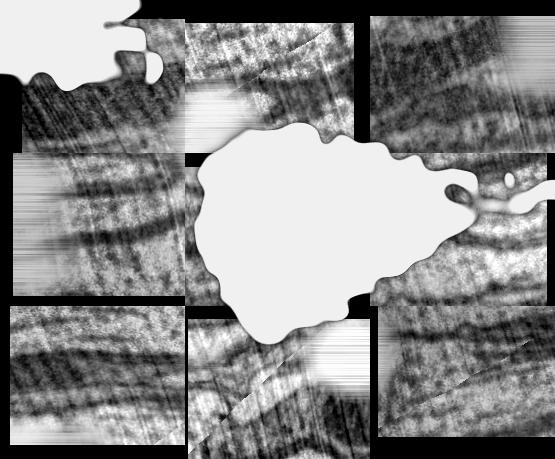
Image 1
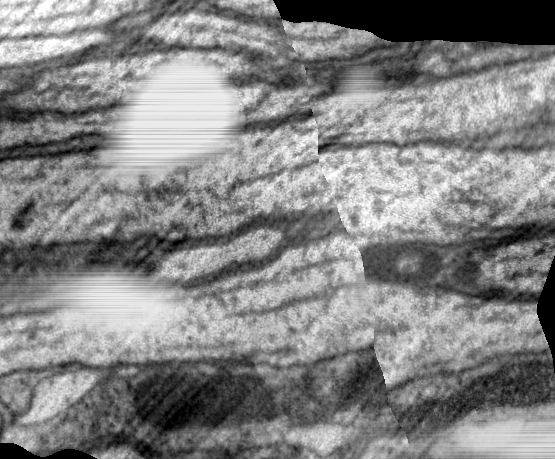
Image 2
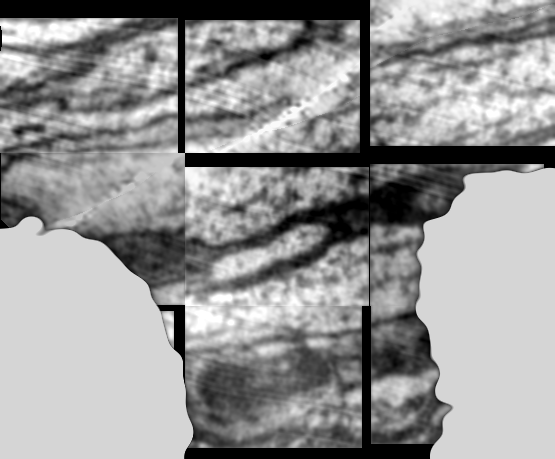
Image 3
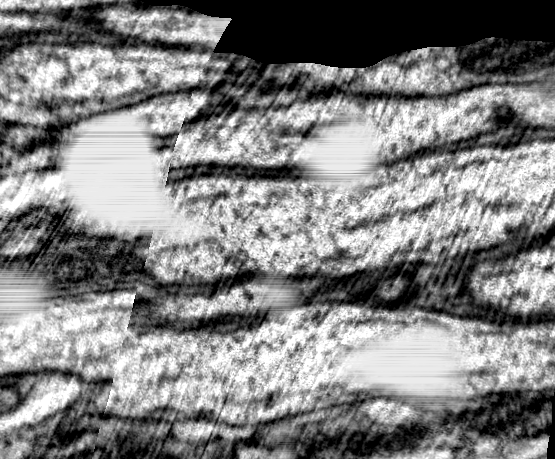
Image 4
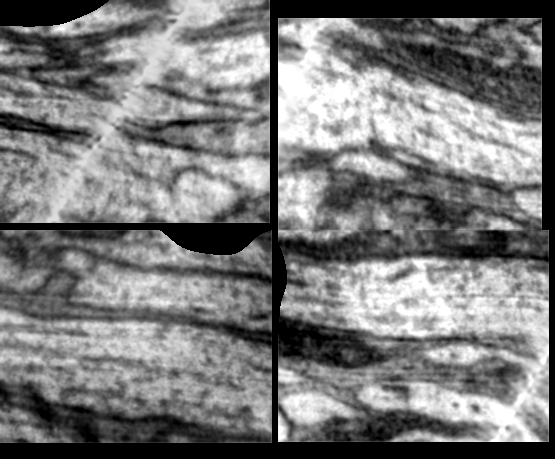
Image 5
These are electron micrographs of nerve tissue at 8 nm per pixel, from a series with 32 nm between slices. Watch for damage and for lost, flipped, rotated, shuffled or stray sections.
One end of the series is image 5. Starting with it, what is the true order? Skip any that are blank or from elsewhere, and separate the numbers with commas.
5, 4, 3, 2, 1

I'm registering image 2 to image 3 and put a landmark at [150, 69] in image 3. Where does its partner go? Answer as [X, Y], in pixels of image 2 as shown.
[69, 94]

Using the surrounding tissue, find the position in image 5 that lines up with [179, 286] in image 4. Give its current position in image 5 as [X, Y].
[386, 23]

